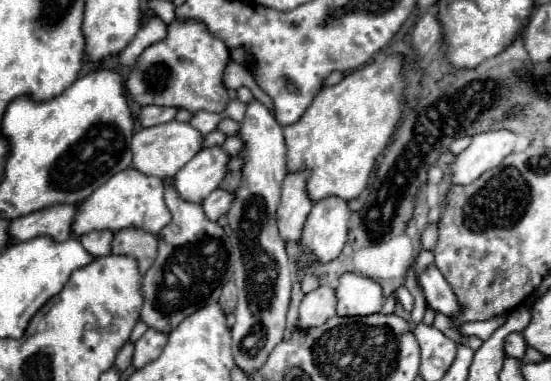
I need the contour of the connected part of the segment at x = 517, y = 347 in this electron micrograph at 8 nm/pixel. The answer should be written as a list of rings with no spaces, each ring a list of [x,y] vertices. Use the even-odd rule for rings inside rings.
[[[511,332],[505,338],[505,354],[511,358],[517,358],[517,360],[525,358],[525,342],[523,342],[521,332]]]

